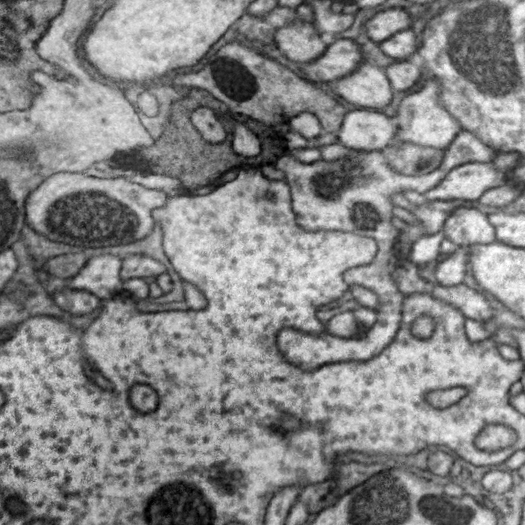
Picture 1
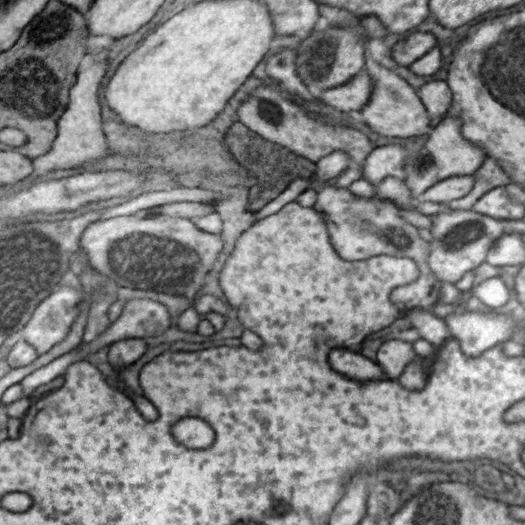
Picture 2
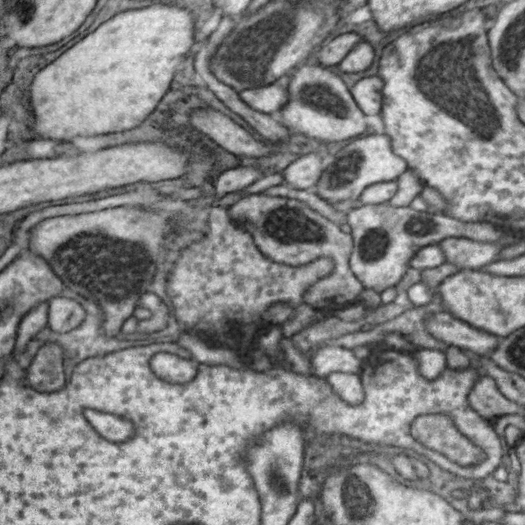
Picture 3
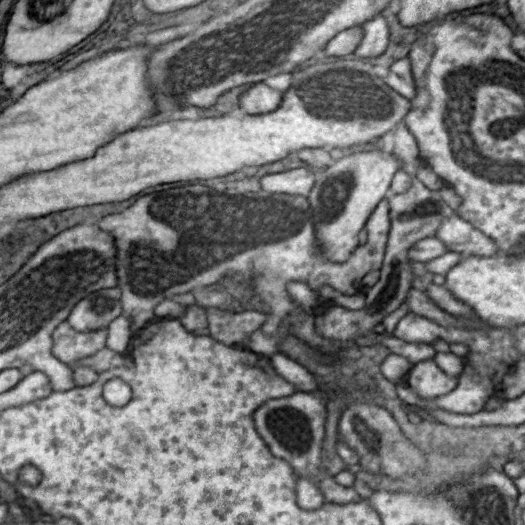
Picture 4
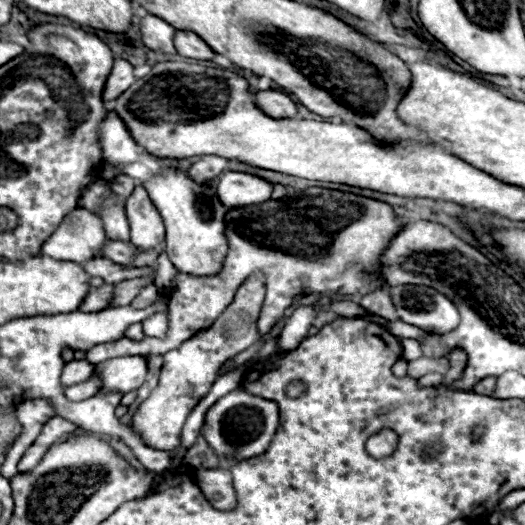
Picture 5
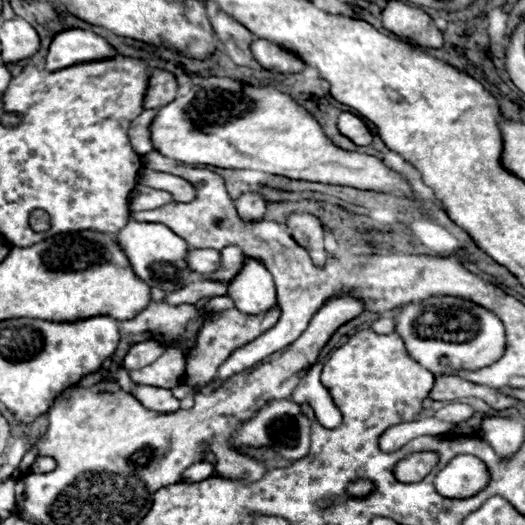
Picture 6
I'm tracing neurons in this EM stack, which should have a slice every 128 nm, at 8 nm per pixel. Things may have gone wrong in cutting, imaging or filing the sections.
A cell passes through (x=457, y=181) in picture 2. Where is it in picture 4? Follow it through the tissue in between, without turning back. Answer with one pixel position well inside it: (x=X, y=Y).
(x=401, y=183)

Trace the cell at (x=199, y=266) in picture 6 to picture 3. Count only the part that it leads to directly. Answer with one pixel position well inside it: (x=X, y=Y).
(x=432, y=256)

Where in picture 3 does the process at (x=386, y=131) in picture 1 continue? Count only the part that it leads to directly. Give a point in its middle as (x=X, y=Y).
(x=303, y=174)

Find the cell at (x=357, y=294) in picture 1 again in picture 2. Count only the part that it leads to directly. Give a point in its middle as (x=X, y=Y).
(x=432, y=328)

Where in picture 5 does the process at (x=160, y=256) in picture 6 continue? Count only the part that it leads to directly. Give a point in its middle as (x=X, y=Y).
(x=78, y=239)

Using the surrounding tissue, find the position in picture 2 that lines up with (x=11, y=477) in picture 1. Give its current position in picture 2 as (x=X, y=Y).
(x=71, y=519)

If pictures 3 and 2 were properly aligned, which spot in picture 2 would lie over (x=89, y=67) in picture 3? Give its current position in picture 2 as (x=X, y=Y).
(x=154, y=73)

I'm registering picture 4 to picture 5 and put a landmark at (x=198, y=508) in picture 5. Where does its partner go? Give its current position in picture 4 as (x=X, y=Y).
(x=326, y=508)

